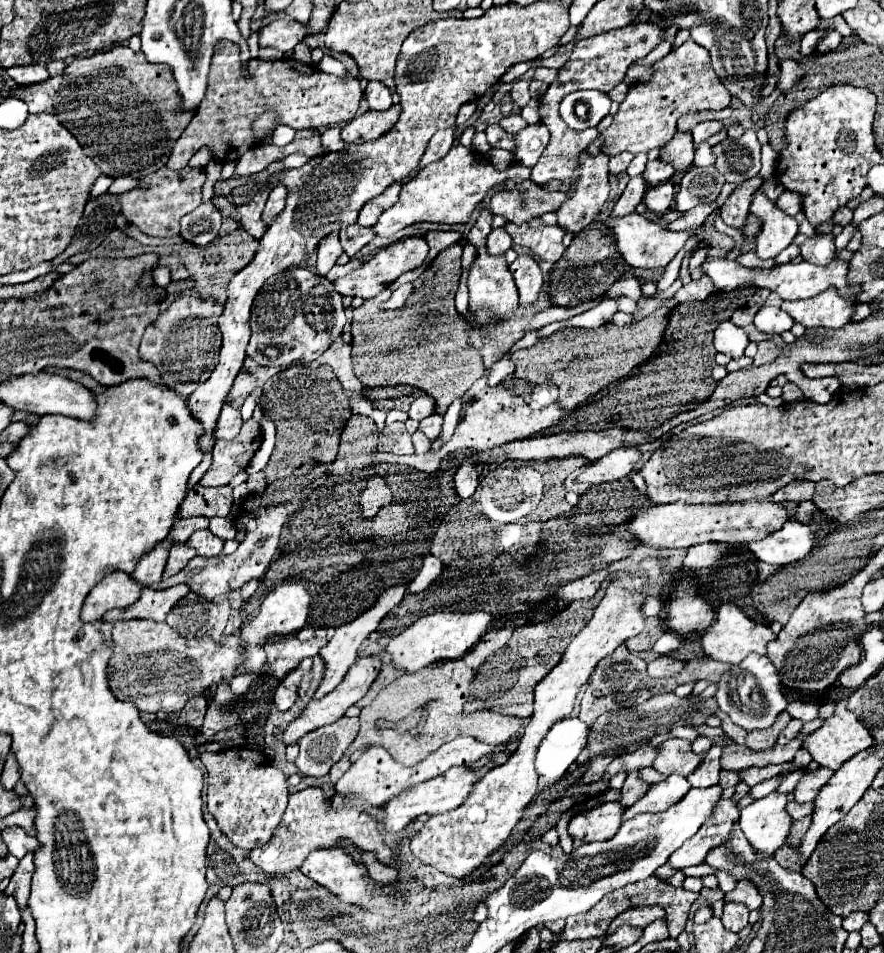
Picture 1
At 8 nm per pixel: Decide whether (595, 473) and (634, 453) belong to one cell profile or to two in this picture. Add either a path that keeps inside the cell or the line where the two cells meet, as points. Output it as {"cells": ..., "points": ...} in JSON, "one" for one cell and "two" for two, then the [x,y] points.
{"cells":"one","points":[[614,464]]}

